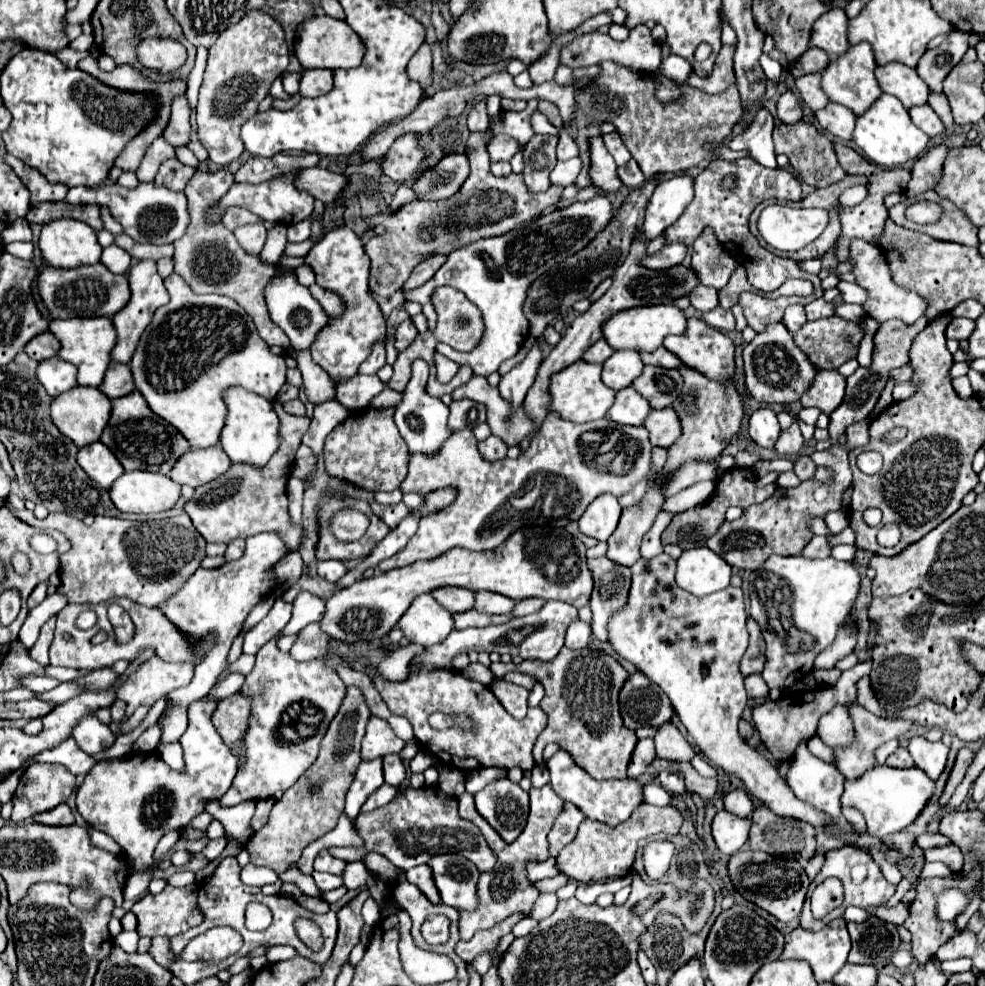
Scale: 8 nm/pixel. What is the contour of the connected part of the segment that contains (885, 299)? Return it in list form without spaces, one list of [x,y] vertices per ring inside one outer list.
[[[854,238],[850,242],[850,252],[848,252],[848,262],[852,264],[852,274],[856,278],[856,284],[862,286],[866,292],[868,292],[868,300],[862,304],[864,312],[878,320],[878,324],[884,324],[892,318],[898,318],[905,324],[913,324],[918,318],[920,318],[926,310],[926,302],[923,298],[920,298],[916,292],[902,292],[902,288],[898,288],[892,278],[890,278],[890,272],[888,272],[888,264],[886,260],[882,258],[882,252],[878,246],[874,244],[868,244],[866,240],[860,240],[860,238]]]

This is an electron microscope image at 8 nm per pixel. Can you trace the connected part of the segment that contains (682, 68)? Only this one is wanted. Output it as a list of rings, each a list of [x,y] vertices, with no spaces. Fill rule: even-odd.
[[[668,56],[668,58],[662,62],[660,72],[662,72],[668,80],[682,84],[682,82],[686,82],[686,80],[690,78],[692,66],[690,66],[684,58],[680,58],[680,56]]]

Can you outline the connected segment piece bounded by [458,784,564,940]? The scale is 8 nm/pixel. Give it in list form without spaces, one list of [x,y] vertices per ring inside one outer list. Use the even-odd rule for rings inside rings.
[[[546,784],[542,788],[532,788],[530,790],[530,816],[528,816],[528,824],[526,824],[524,832],[498,854],[498,862],[492,870],[480,874],[480,880],[478,880],[478,910],[472,910],[472,912],[458,910],[460,912],[460,922],[458,922],[460,940],[470,940],[478,930],[492,928],[496,922],[504,920],[506,916],[510,916],[514,912],[522,912],[524,916],[528,916],[534,900],[538,898],[538,890],[528,882],[524,862],[526,860],[542,862],[542,860],[548,858],[546,836],[548,836],[556,816],[560,816],[562,810],[564,810],[564,802],[558,798],[558,794],[554,794],[552,786]]]

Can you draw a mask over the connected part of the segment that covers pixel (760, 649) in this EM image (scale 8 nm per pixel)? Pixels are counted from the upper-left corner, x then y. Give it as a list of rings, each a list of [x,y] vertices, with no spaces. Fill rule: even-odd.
[[[748,618],[746,622],[748,626],[748,632],[750,632],[750,646],[742,658],[742,664],[740,664],[740,670],[744,676],[748,674],[754,674],[754,672],[762,672],[764,668],[764,638],[762,638],[762,632],[760,632],[760,626]]]

